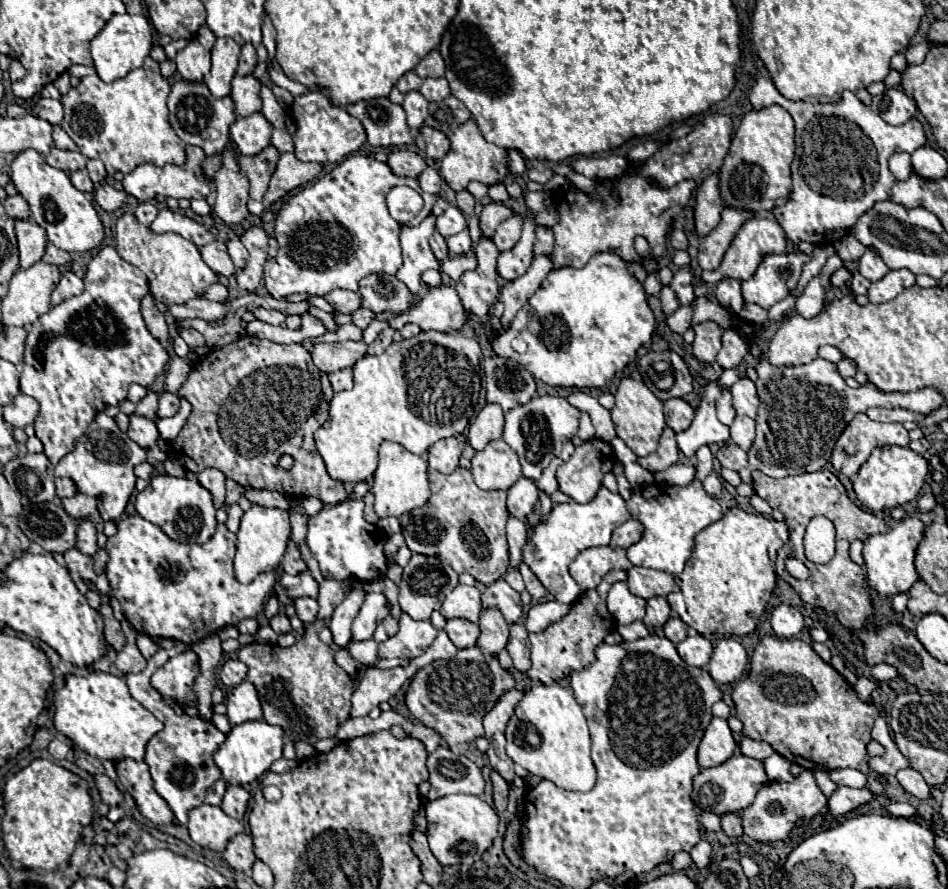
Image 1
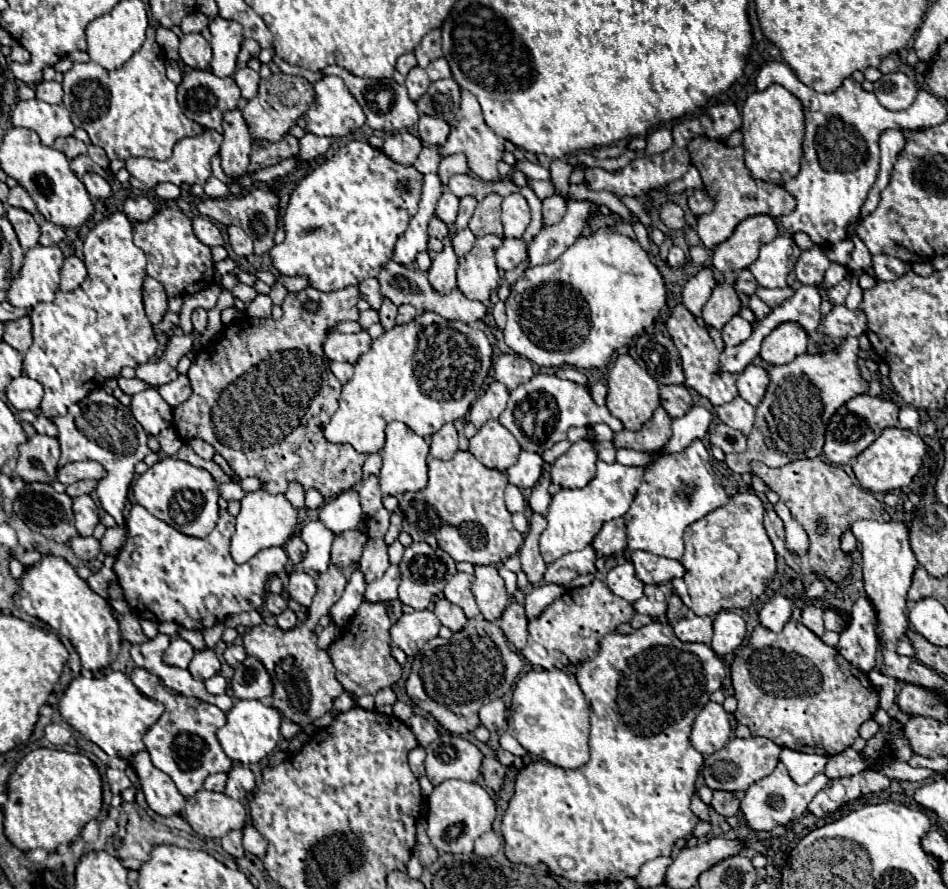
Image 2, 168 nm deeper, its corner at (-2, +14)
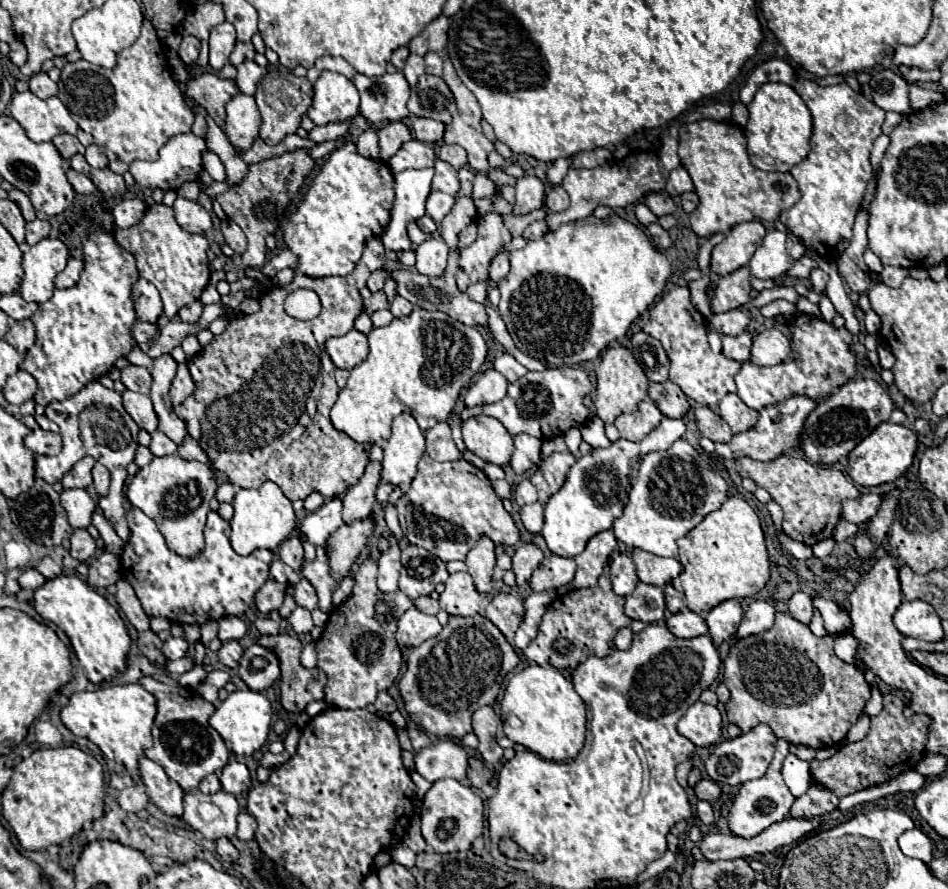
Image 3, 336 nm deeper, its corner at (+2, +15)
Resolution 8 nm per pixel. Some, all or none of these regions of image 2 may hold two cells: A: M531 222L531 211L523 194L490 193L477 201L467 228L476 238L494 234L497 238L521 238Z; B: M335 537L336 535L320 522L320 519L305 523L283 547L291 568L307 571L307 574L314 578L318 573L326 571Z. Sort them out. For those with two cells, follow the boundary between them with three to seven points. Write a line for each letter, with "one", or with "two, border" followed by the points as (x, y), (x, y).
A: two, border (503, 195), (500, 203), (500, 221), (504, 236)
B: two, border (298, 532), (299, 537), (306, 546), (306, 553), (297, 563), (291, 566)

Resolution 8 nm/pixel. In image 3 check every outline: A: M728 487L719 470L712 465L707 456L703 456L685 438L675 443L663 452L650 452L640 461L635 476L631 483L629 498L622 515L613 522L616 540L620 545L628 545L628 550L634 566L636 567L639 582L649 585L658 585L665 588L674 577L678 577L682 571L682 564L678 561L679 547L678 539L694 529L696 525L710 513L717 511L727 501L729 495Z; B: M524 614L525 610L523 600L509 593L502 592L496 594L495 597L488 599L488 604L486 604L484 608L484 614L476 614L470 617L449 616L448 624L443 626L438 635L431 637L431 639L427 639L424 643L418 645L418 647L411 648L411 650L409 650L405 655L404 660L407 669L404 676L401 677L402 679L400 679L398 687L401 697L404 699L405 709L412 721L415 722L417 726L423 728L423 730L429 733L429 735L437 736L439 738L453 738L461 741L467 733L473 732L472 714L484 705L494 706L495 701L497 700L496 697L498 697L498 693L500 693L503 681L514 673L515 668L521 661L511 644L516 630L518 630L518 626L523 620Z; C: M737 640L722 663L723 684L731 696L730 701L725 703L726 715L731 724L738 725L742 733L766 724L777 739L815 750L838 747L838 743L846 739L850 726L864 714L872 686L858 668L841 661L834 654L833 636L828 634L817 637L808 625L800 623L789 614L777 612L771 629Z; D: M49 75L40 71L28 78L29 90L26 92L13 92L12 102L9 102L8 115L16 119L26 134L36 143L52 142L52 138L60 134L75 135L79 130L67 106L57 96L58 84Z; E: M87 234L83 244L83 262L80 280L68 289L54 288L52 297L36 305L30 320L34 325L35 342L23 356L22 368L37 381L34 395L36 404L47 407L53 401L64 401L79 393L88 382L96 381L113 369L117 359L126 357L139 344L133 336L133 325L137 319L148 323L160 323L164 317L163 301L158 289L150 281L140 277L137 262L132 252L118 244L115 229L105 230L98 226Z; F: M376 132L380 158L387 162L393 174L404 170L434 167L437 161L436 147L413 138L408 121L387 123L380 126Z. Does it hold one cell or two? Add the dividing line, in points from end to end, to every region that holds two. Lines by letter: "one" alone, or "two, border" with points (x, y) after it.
A: two, border (629, 549), (636, 547), (660, 556), (676, 558)
B: two, border (484, 614), (498, 629), (510, 644)
C: one
D: two, border (29, 89), (39, 97), (56, 96)
E: two, border (139, 276), (131, 288), (131, 298), (137, 318)
F: two, border (412, 137), (399, 148), (387, 162)

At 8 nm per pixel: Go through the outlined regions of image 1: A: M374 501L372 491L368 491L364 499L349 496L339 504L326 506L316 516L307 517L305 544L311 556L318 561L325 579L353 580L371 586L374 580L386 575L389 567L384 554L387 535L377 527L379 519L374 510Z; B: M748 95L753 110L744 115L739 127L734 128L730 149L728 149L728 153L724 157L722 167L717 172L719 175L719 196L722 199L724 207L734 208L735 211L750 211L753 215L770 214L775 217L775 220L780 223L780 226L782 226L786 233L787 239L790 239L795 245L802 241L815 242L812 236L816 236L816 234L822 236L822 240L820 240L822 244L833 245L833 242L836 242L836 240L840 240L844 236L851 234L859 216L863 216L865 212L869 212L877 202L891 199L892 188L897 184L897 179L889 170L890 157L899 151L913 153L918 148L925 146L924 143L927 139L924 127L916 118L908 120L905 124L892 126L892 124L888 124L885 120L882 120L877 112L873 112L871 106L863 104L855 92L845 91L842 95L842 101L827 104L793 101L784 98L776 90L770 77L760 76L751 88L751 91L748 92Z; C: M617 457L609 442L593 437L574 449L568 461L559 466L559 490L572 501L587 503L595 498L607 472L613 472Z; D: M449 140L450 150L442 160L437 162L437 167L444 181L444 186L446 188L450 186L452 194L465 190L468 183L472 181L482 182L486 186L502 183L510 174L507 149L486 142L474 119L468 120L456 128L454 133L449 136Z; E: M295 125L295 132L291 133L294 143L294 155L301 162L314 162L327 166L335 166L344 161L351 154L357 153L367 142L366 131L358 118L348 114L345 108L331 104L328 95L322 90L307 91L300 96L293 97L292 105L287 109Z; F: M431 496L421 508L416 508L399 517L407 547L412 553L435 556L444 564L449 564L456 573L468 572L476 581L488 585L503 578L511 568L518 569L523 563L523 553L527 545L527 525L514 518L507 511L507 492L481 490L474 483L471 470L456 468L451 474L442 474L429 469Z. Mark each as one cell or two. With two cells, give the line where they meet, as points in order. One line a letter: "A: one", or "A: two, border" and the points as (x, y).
A: two, border (363, 499), (363, 514), (376, 525)
B: two, border (753, 109), (780, 105), (794, 122), (791, 189), (785, 202), (770, 213)
C: one
D: one
E: one
F: two, border (510, 515), (505, 524), (505, 532), (508, 562), (511, 567)

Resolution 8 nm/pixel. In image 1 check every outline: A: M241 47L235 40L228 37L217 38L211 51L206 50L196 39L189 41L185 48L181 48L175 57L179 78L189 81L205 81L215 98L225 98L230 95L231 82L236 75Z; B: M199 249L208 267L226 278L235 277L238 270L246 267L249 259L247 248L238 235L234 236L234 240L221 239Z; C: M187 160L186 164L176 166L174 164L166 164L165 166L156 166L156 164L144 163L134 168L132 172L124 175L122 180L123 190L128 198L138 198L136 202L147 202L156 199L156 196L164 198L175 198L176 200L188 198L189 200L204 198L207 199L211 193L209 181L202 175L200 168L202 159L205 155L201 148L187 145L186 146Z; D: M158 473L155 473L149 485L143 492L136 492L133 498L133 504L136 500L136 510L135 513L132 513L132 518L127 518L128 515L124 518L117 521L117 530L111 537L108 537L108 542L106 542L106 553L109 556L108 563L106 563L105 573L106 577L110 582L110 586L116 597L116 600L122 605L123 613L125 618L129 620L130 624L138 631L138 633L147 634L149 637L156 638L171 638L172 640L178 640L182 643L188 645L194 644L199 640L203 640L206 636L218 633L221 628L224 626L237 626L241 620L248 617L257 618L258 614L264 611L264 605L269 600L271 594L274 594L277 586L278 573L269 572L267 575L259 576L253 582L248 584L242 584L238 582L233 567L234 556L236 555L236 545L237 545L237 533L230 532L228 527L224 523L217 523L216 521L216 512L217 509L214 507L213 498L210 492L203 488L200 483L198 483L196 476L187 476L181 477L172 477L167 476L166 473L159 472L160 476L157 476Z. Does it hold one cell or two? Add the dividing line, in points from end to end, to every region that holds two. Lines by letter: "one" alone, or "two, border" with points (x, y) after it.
A: two, border (211, 51), (210, 68), (204, 79)
B: two, border (226, 240), (227, 254), (238, 269)
C: one
D: two, border (134, 513), (155, 523), (173, 539), (185, 543), (205, 541), (213, 533), (217, 523)

